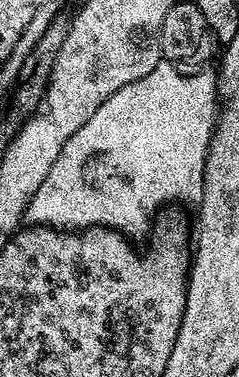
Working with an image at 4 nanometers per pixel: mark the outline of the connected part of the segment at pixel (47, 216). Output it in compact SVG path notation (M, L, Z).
M160 60L149 75L109 95L109 99L89 115L89 123L73 131L71 138L61 147L57 163L49 167L45 183L41 183L37 195L29 199L25 217L31 225L50 225L60 231L106 227L136 239L150 227L151 216L162 205L170 201L202 201L207 148L215 134L215 122L221 108L219 87L214 72L191 71L186 77L178 71L183 72L172 62Z

